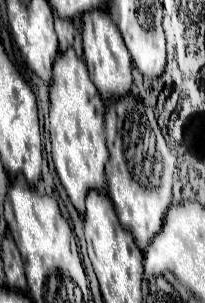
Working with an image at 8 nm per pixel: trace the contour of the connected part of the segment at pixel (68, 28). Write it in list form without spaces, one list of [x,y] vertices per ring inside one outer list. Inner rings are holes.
[[[54,18],[54,28],[58,34],[58,44],[60,44],[60,52],[66,52],[70,46],[74,46],[74,34],[76,34],[76,26],[70,20],[62,20],[62,18]]]

